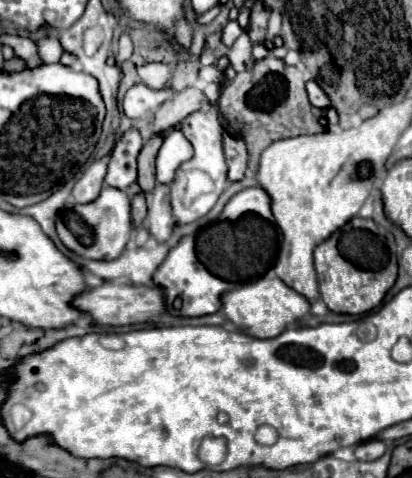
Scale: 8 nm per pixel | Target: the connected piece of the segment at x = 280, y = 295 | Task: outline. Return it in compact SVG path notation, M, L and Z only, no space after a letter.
M260 278L256 282L248 282L248 286L238 286L236 290L228 290L222 294L224 316L236 324L236 328L254 338L274 338L278 336L290 322L302 318L310 310L310 302L288 288L280 278Z

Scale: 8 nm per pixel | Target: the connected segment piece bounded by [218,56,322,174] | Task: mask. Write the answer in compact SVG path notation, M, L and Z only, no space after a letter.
M274 56L256 60L248 70L238 72L234 80L224 84L218 106L222 112L226 112L226 116L234 116L234 120L240 122L240 138L246 142L250 156L248 170L252 174L256 174L258 170L262 150L266 150L272 142L302 134L320 134L322 126L318 122L322 110L314 108L308 102L304 74L298 68L284 64L284 60L278 60Z

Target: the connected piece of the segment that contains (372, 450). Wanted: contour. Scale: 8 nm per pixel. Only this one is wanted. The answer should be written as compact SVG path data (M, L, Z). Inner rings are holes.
M370 440L370 442L362 442L354 448L354 454L358 460L376 460L386 452L386 444L382 440Z

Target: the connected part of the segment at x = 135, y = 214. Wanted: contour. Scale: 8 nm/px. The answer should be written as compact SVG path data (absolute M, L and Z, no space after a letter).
M140 192L132 198L132 224L134 224L134 228L140 228L144 218L146 218L146 198Z

